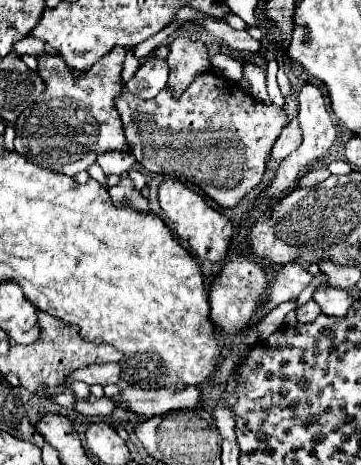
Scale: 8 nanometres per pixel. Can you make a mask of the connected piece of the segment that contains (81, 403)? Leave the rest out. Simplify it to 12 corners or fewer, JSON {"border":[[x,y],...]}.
{"border":[[76,397],[74,411],[84,417],[108,417],[116,403],[108,397]]}

